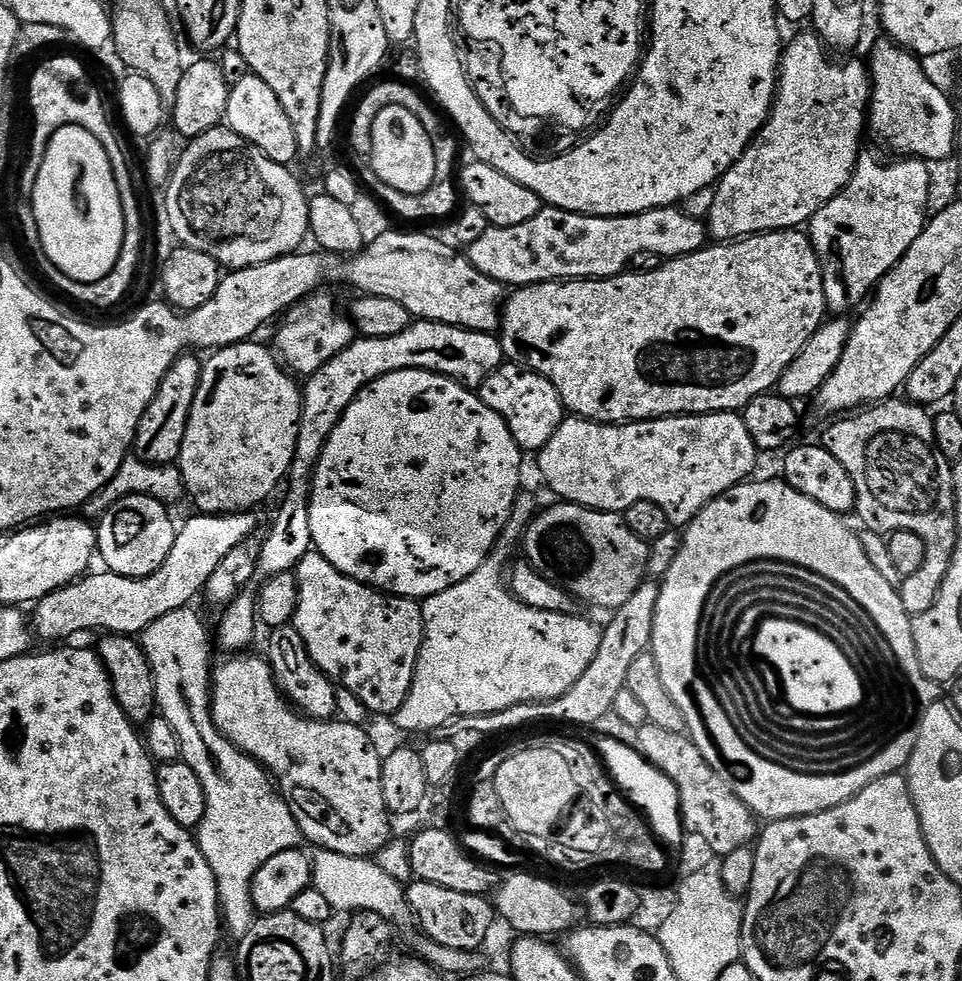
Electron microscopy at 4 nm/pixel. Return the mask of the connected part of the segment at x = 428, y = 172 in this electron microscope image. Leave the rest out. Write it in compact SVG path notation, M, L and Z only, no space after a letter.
M386 106L380 111L378 118L374 118L370 135L372 169L374 174L378 174L378 178L382 178L382 182L386 182L386 186L394 186L394 190L402 190L402 194L411 196L430 190L436 173L434 146L422 122L418 122L418 118L410 114L410 110L402 106Z

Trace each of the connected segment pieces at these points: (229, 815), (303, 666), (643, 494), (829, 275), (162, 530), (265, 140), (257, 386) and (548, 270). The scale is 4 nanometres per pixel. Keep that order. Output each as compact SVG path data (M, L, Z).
M195 607L179 608L178 610L170 610L170 614L166 614L163 618L158 618L158 622L150 622L150 626L146 626L146 630L141 632L138 641L144 649L145 658L152 667L154 690L155 690L155 707L160 707L159 715L166 721L170 722L170 726L174 726L174 734L178 734L178 742L180 743L180 760L190 766L190 770L194 770L194 774L198 774L198 782L202 782L202 790L206 794L206 814L202 818L198 829L198 843L202 854L206 858L206 862L210 862L210 870L214 870L214 878L218 886L218 894L220 895L220 911L222 913L223 923L226 925L226 932L233 936L233 941L240 941L248 931L252 929L252 925L258 919L258 913L255 906L252 905L252 883L258 874L258 870L262 870L262 866L266 862L270 862L270 858L274 858L274 854L282 854L291 848L300 848L302 844L302 833L298 822L294 818L294 814L290 810L288 801L280 795L277 785L274 783L273 777L266 771L264 765L259 764L254 757L247 756L244 752L231 744L230 741L218 730L218 726L212 720L212 672L210 665L212 660L212 644L214 648L214 640L208 637L208 628L204 625L204 620L195 612Z
M287 624L281 628L271 629L267 635L266 659L272 667L272 677L275 678L285 700L311 719L333 719L336 716L337 685L308 657L306 642L302 642L302 634L298 634L298 630L292 624Z
M707 412L705 416L663 416L661 420L638 420L630 424L595 424L592 420L566 418L558 426L554 438L546 442L546 446L538 453L540 459L540 476L548 483L550 491L561 501L570 504L581 504L583 508L590 508L593 512L615 512L622 514L634 502L654 502L654 506L662 506L666 510L669 525L687 526L707 504L714 502L718 497L726 495L731 488L745 483L748 476L756 468L758 449L754 438L750 438L750 430L746 430L743 415L734 412Z
M861 155L852 181L812 215L806 228L822 266L824 303L829 313L848 314L844 312L851 308L859 309L873 295L881 278L900 262L910 246L914 246L918 234L924 232L930 219L927 212L929 191L930 170L925 161L896 158L893 164L883 164L876 156Z
M148 495L127 496L106 509L104 515L99 517L96 528L96 546L99 559L104 559L103 567L119 576L128 576L131 580L154 574L154 570L158 570L162 562L166 562L166 554L170 554L176 541L178 528L175 523L172 525L168 512L169 509L162 501L150 498Z
M249 74L242 78L242 82L231 85L228 93L227 127L238 134L247 144L253 144L266 158L270 158L275 164L293 163L292 159L298 156L296 139L294 138L294 126L290 126L290 118L286 118L286 110L282 110L282 102L262 82L262 78Z
M245 342L215 349L200 369L198 394L194 394L194 406L190 410L190 422L186 426L178 467L184 479L185 493L190 500L192 496L201 513L209 516L259 509L259 504L279 484L281 487L285 483L294 458L302 388L289 375L271 347L263 348L256 343Z
M544 206L538 214L534 214L534 218L530 218L530 222L522 222L522 226L489 226L486 234L482 234L474 246L467 248L466 255L478 271L486 274L486 278L494 278L499 284L516 288L525 288L528 284L545 284L551 280L605 280L619 276L643 252L658 254L662 258L675 258L690 256L705 247L710 240L705 221L683 216L680 211L679 207L673 206L655 208L633 216L583 216L577 212Z

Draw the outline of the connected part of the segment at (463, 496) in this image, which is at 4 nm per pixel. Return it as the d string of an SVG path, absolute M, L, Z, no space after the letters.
M398 370L374 382L370 382L356 395L354 402L342 414L334 434L322 450L322 458L312 473L312 497L310 498L310 534L315 551L320 552L342 574L379 588L389 596L407 596L409 600L423 602L442 590L450 590L458 582L470 578L478 566L492 555L500 540L500 532L512 517L512 507L522 491L520 485L520 456L522 450L510 434L510 426L473 389L466 388L449 376L439 376L426 370Z

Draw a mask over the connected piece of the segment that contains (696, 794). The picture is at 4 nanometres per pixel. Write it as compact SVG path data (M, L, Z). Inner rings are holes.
M649 723L635 729L634 736L636 751L674 782L680 796L680 815L687 831L703 837L717 857L723 858L734 850L749 847L757 839L757 817L744 805L742 798L714 774L706 758L702 758L702 750L694 746L691 738L684 734L670 734L670 730Z

